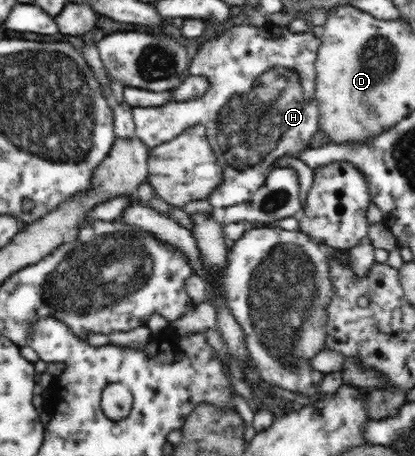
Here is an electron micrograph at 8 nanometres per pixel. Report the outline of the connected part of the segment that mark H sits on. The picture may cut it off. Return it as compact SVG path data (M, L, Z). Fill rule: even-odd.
M242 24L227 31L225 30L218 37L210 38L208 42L203 42L201 49L198 49L197 54L191 61L191 67L189 67L190 75L203 75L209 80L210 84L207 91L204 91L202 96L189 101L171 101L159 107L133 108L132 116L137 138L151 150L153 147L157 147L157 145L171 142L195 125L203 125L206 128L206 135L216 160L223 168L222 182L208 195L212 207L221 209L249 201L255 191L263 185L269 172L276 167L274 161L277 161L277 157L297 155L297 153L305 151L305 149L310 147L309 145L312 143L313 136L318 131L318 101L315 97L315 78L317 75L315 72L315 61L317 59L320 42L320 39L318 39L313 32L293 33L288 27L278 27L276 25L273 25L273 27L255 27L253 25Z

